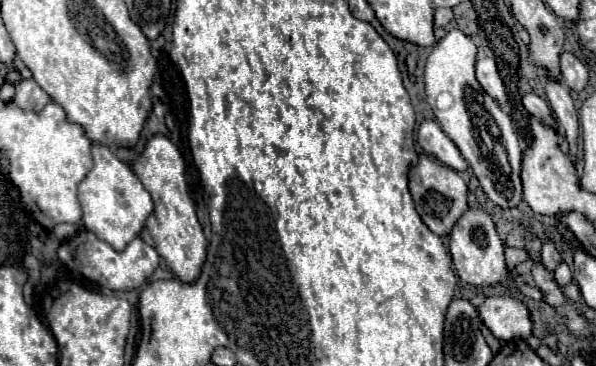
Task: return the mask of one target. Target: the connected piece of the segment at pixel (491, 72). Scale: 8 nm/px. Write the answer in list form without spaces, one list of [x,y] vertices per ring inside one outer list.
[[[477,59],[475,69],[477,69],[477,79],[479,79],[481,87],[499,103],[501,109],[505,109],[507,107],[507,93],[505,93],[505,85],[499,77],[495,59]]]

